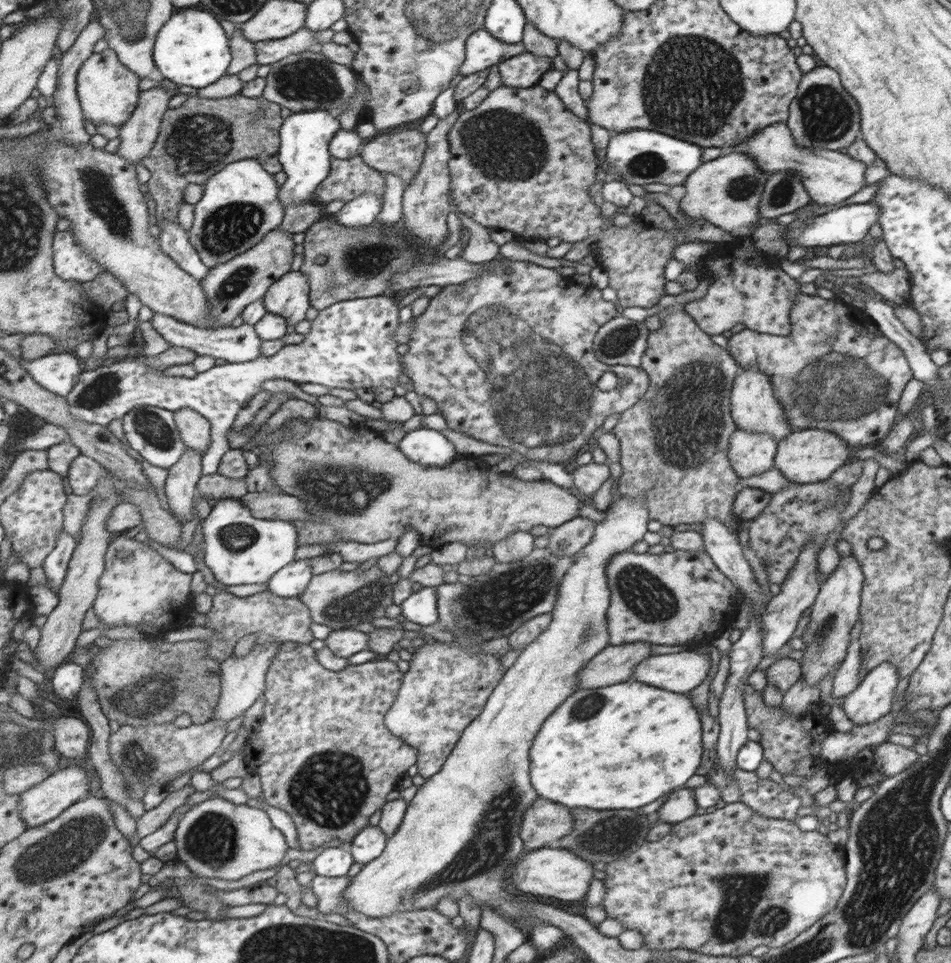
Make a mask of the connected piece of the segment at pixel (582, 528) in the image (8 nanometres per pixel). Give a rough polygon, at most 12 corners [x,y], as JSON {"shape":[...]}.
{"shape":[[575,517],[553,529],[553,556],[574,557],[591,539],[595,522]]}

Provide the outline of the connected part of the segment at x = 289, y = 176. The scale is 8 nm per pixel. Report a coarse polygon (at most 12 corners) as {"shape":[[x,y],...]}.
{"shape":[[328,111],[293,113],[281,128],[284,208],[305,204],[331,173],[341,130]]}

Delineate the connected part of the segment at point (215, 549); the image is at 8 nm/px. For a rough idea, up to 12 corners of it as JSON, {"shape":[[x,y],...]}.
{"shape":[[212,502],[204,561],[226,586],[266,584],[298,554],[291,521]]}

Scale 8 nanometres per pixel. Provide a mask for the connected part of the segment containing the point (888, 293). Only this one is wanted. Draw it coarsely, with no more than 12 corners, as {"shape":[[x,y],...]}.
{"shape":[[905,267],[863,274],[857,282],[884,301],[909,301]]}

